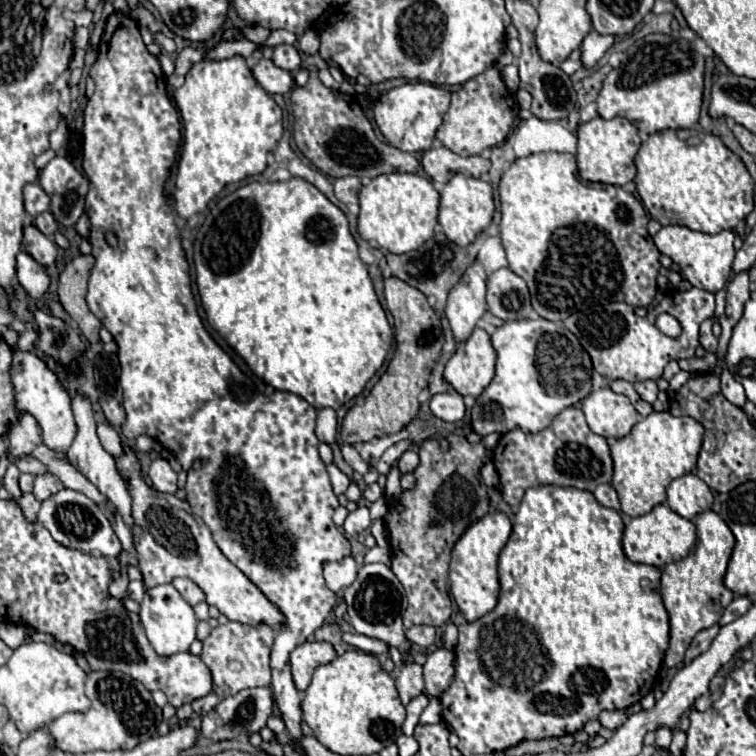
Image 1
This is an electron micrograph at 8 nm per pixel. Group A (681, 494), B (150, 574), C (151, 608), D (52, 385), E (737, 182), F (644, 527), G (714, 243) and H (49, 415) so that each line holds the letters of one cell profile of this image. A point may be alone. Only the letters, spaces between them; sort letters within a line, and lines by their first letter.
A
B
C
D H
E
F
G

